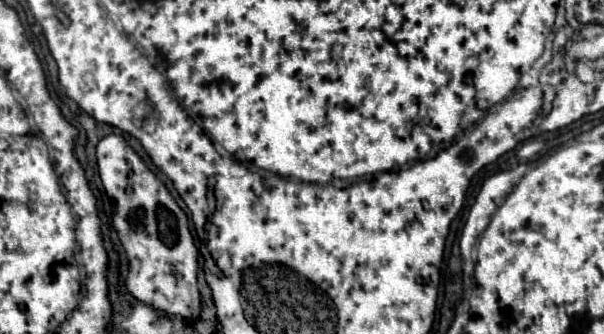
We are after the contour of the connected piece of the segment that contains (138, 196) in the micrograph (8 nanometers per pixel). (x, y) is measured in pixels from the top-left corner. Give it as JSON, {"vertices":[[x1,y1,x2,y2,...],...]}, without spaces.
{"vertices":[[120,135,104,137,96,147,98,171,106,193,116,203,116,217,112,219,114,229,126,249,130,271,128,271,128,291,156,307,176,317,192,317,200,313,200,291,196,283,198,273,198,249,194,245,192,233,188,229,186,213,172,199,164,183,146,167,142,157,128,145]]}

